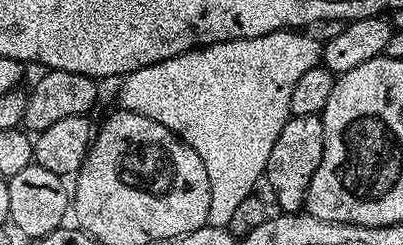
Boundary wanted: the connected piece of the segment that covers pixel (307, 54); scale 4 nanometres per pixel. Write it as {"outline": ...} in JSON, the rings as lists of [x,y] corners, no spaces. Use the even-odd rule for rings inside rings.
{"outline":[[[286,29],[284,31],[272,31],[263,37],[251,37],[250,39],[228,39],[225,43],[212,43],[209,47],[196,47],[193,51],[184,51],[170,59],[159,61],[155,65],[147,65],[143,69],[135,69],[135,73],[124,76],[120,80],[121,88],[117,91],[116,106],[123,111],[134,111],[143,117],[151,117],[151,121],[159,121],[163,129],[175,133],[199,156],[203,161],[203,169],[207,169],[207,181],[211,181],[211,209],[207,209],[209,218],[208,226],[226,228],[234,210],[251,194],[258,190],[257,182],[262,182],[267,157],[271,157],[271,148],[275,141],[279,141],[279,133],[283,133],[283,125],[290,119],[289,106],[291,105],[291,92],[295,90],[295,84],[307,69],[318,66],[323,59],[323,43],[313,33],[306,33],[301,29]]]}

